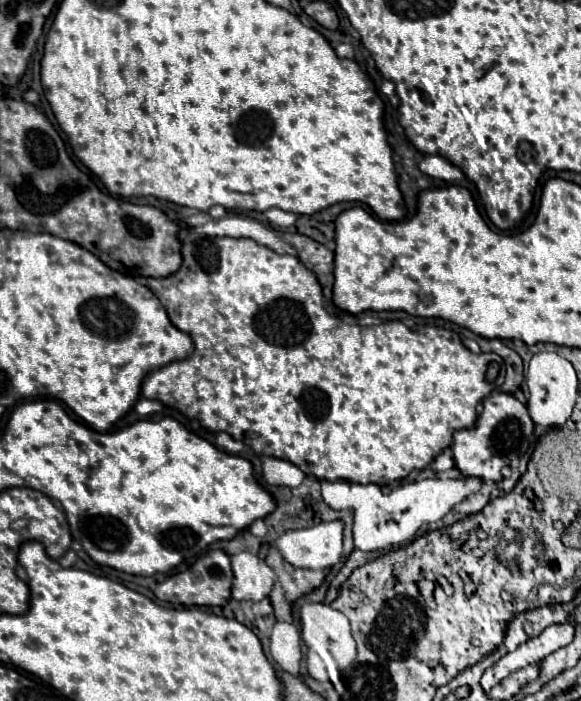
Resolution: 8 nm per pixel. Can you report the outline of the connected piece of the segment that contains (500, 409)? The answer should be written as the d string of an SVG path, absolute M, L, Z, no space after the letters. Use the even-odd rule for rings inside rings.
M495 390L483 400L477 426L455 432L451 446L455 466L463 476L499 482L501 468L511 462L511 456L521 456L527 452L529 434L533 434L533 422L529 418L527 406L521 404L513 394Z

